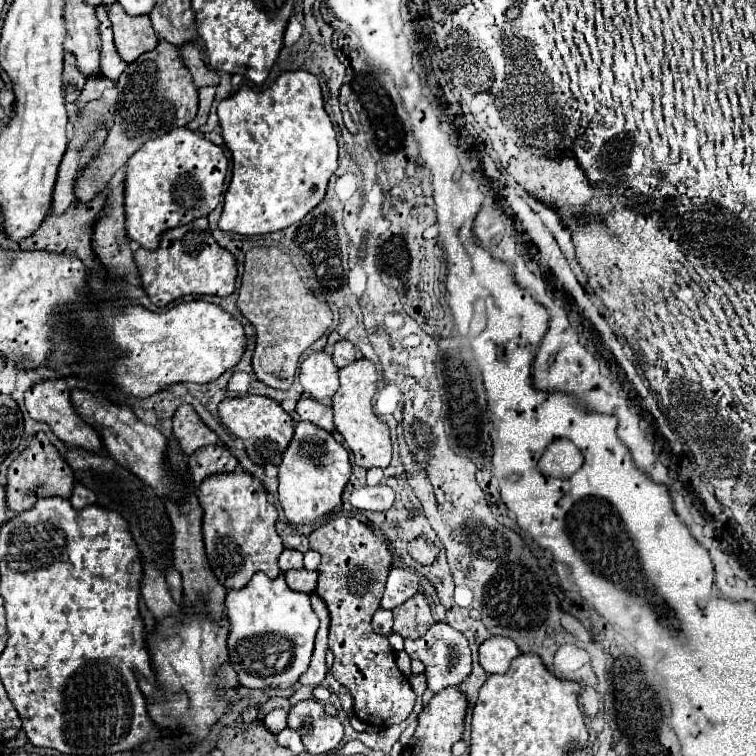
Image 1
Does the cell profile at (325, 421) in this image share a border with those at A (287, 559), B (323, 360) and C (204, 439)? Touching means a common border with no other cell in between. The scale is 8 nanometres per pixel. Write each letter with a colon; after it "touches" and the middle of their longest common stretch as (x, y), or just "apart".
A: apart
B: touches (319, 402)
C: apart

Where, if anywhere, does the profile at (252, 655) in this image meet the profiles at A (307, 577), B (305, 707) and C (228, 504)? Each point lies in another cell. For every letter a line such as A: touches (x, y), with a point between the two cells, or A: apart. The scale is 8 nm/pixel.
A: touches (291, 588)
B: apart
C: touches (251, 578)

